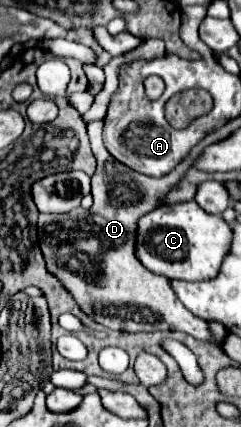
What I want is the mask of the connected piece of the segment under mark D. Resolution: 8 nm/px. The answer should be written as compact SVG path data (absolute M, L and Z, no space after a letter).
M149 39L149 41L143 41L131 53L115 57L105 67L104 88L95 97L89 111L82 115L85 123L89 123L87 129L89 129L91 149L97 159L97 171L91 177L91 187L93 187L91 193L95 203L89 211L75 209L61 215L41 213L39 239L41 239L41 249L45 249L43 255L47 259L47 269L57 279L61 279L61 283L65 285L65 289L71 291L71 295L81 305L81 309L97 323L117 331L183 331L195 339L209 341L212 337L209 323L195 317L189 309L185 309L185 305L173 293L171 281L163 275L151 273L149 269L141 267L141 261L137 261L137 255L135 255L137 221L145 213L151 213L153 209L163 205L167 193L175 189L177 183L183 179L183 175L193 167L193 161L203 153L203 147L193 149L191 155L183 159L183 163L167 177L153 179L115 161L111 153L105 149L103 137L101 137L103 119L100 118L105 116L108 102L119 87L121 65L127 65L139 59L157 59L163 53L165 53L165 43L161 39Z

